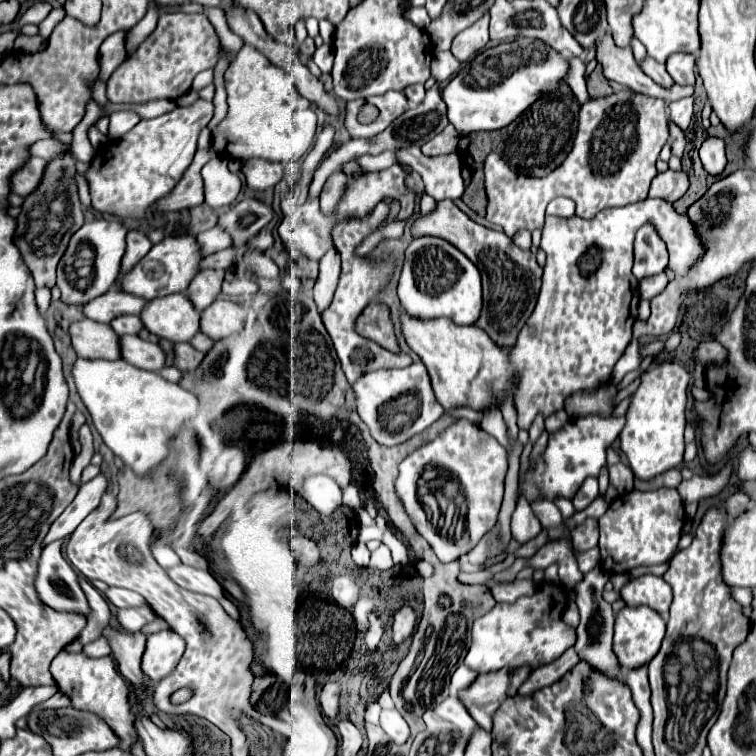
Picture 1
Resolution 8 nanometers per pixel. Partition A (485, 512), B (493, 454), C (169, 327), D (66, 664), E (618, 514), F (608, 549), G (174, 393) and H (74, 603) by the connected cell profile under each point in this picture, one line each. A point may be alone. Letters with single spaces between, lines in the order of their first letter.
A B
C
D
E F
G
H

